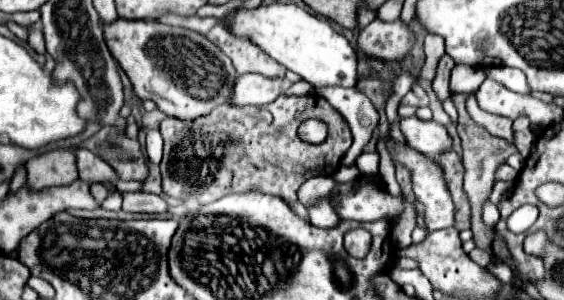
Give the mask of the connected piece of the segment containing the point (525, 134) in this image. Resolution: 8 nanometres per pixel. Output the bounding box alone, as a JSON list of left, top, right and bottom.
[512,117,536,157]

